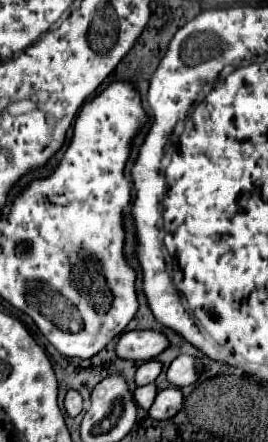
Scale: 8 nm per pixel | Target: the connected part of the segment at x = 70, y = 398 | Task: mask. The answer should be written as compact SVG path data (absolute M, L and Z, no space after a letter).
M68 391L64 397L64 409L70 417L76 417L82 411L82 397L78 391Z

